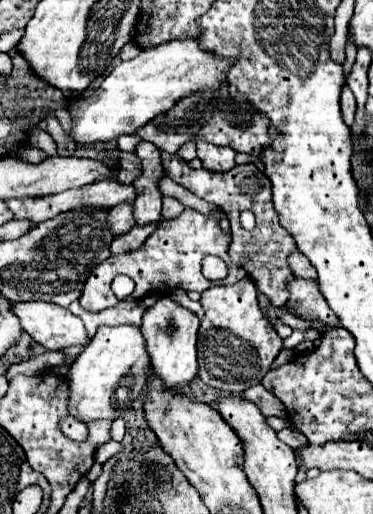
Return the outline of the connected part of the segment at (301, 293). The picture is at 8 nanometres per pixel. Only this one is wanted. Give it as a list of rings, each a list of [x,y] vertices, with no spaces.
[[[292,279],[288,289],[290,289],[290,301],[286,305],[294,309],[302,319],[322,321],[334,327],[338,325],[338,317],[332,315],[332,309],[320,295],[316,283],[304,279]]]

